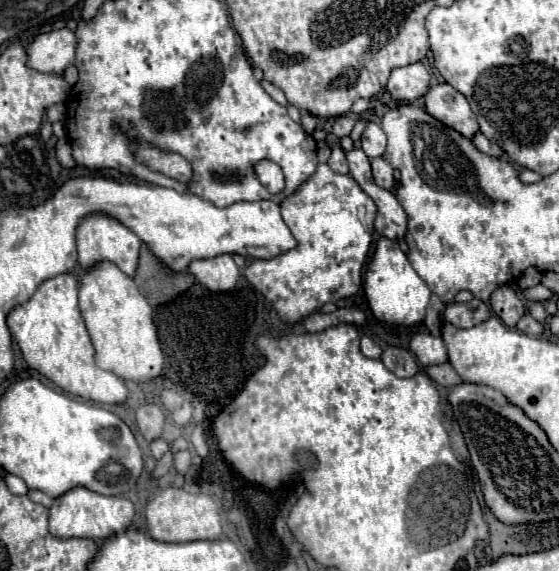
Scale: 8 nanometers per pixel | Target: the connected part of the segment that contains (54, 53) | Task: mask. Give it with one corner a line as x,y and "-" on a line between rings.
70,29
50,31
44,35
38,35
26,49
30,69
38,73
50,73
50,75
62,75
64,69
74,63
74,47
76,37

